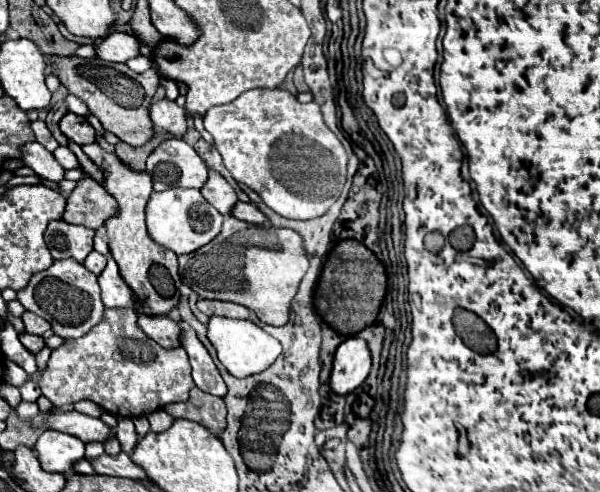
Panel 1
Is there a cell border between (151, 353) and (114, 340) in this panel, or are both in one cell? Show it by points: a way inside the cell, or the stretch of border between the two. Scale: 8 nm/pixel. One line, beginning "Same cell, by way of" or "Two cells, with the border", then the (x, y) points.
Same cell, by way of (133, 346)

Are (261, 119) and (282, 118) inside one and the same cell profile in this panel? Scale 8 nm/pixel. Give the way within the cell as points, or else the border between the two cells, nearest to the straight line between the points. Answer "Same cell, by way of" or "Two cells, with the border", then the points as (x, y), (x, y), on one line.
Same cell, by way of (268, 124)

